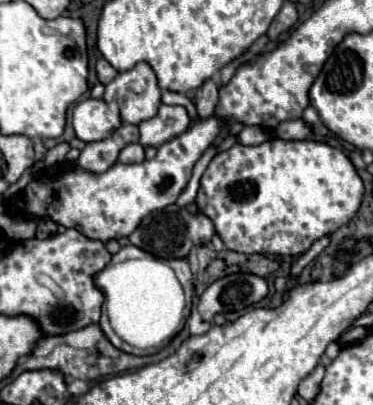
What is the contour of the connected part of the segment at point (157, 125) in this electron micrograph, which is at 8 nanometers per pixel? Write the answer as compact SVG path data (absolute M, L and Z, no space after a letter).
M162 104L154 118L150 118L138 126L140 144L158 148L158 146L170 142L174 136L182 134L188 126L190 126L190 116L184 106Z

